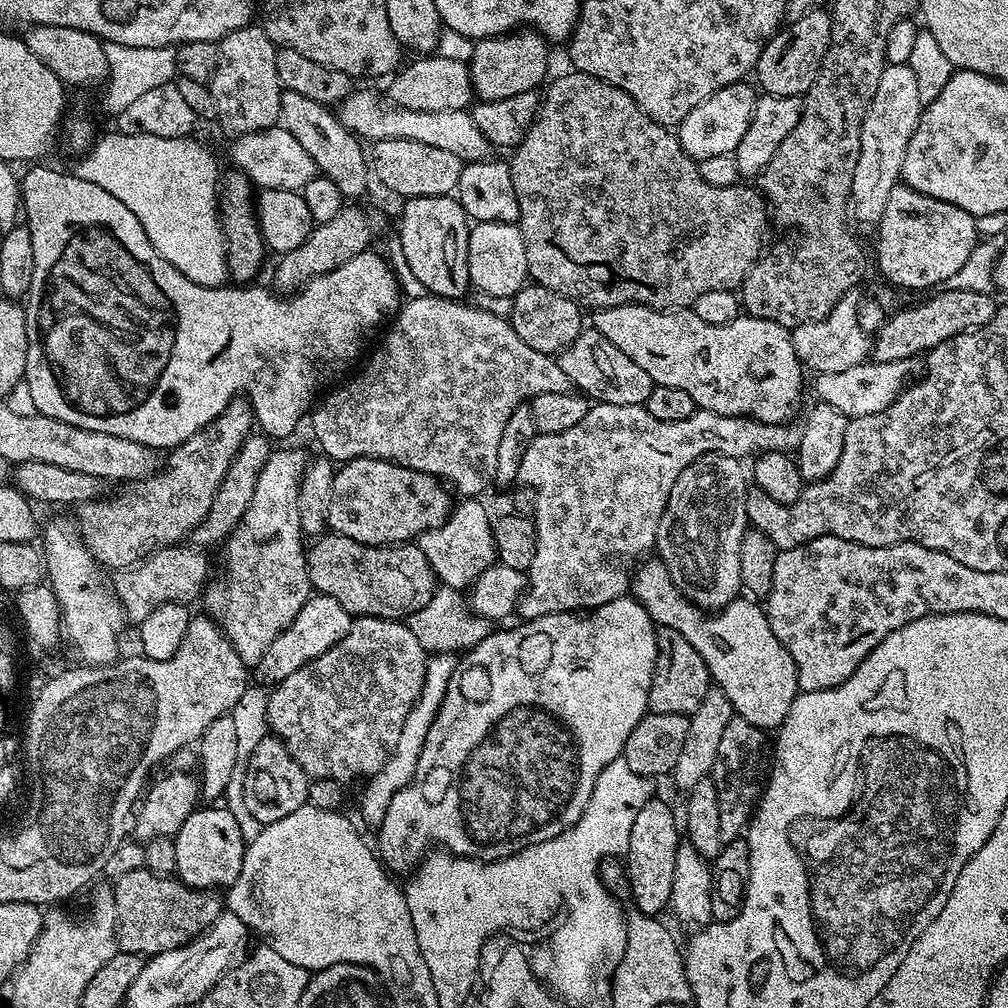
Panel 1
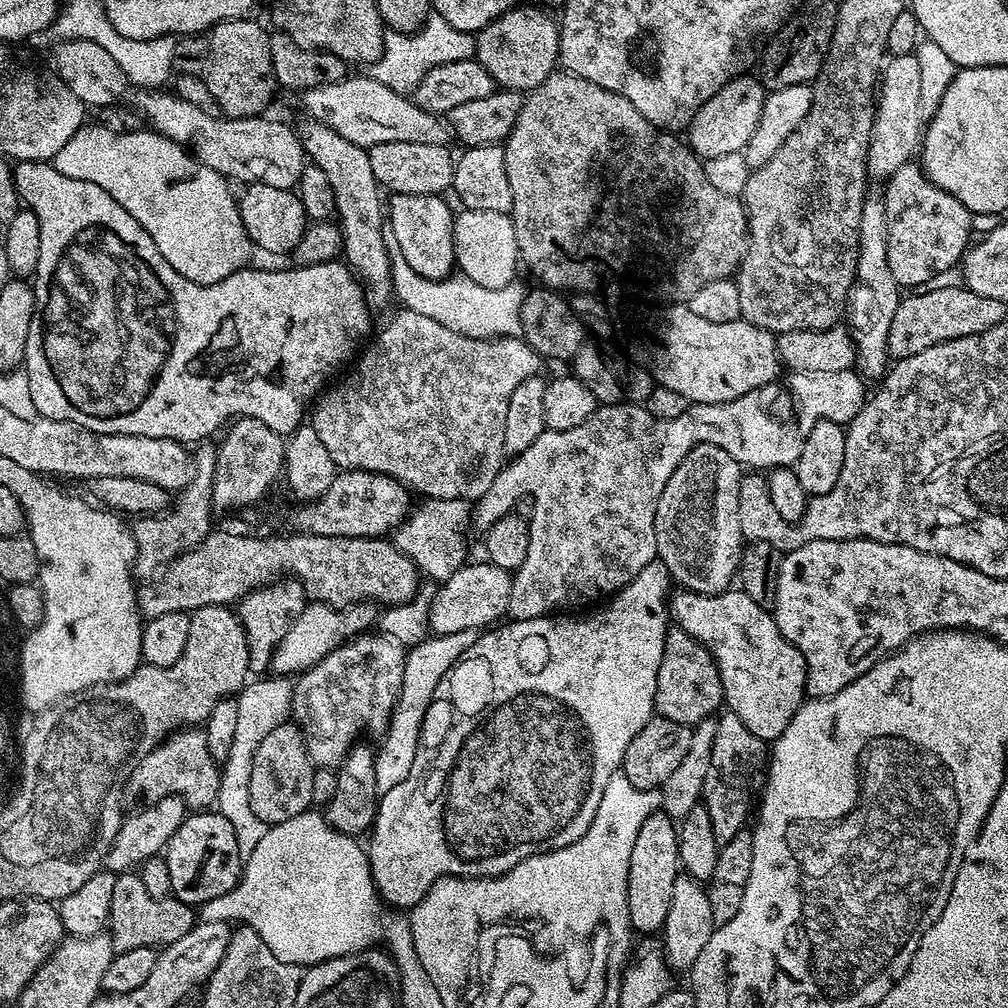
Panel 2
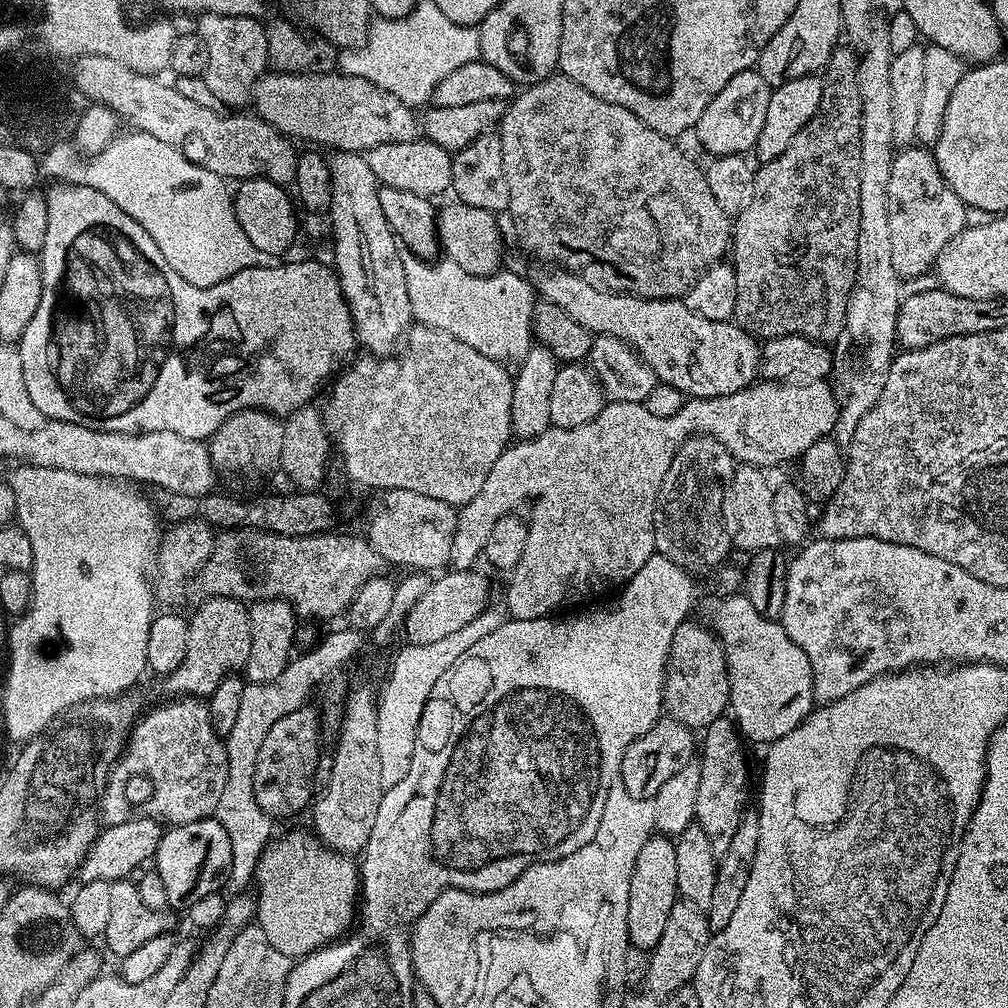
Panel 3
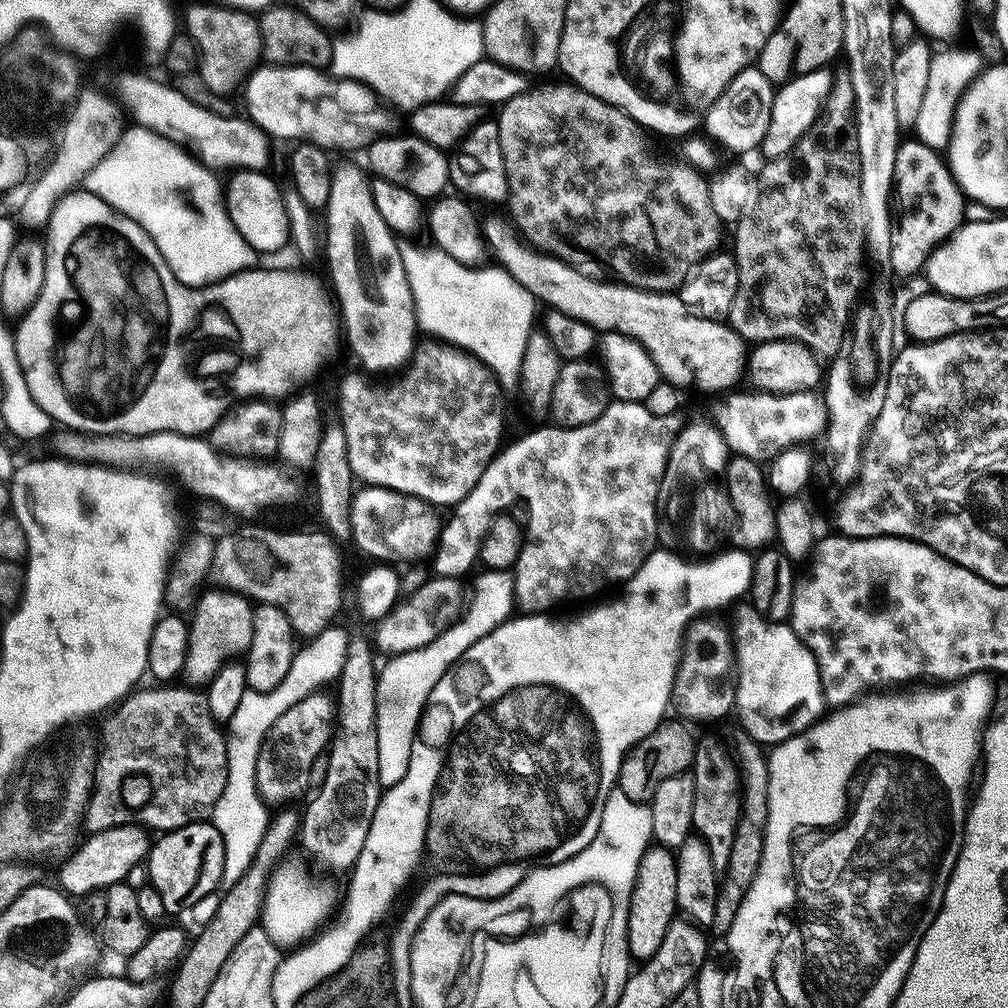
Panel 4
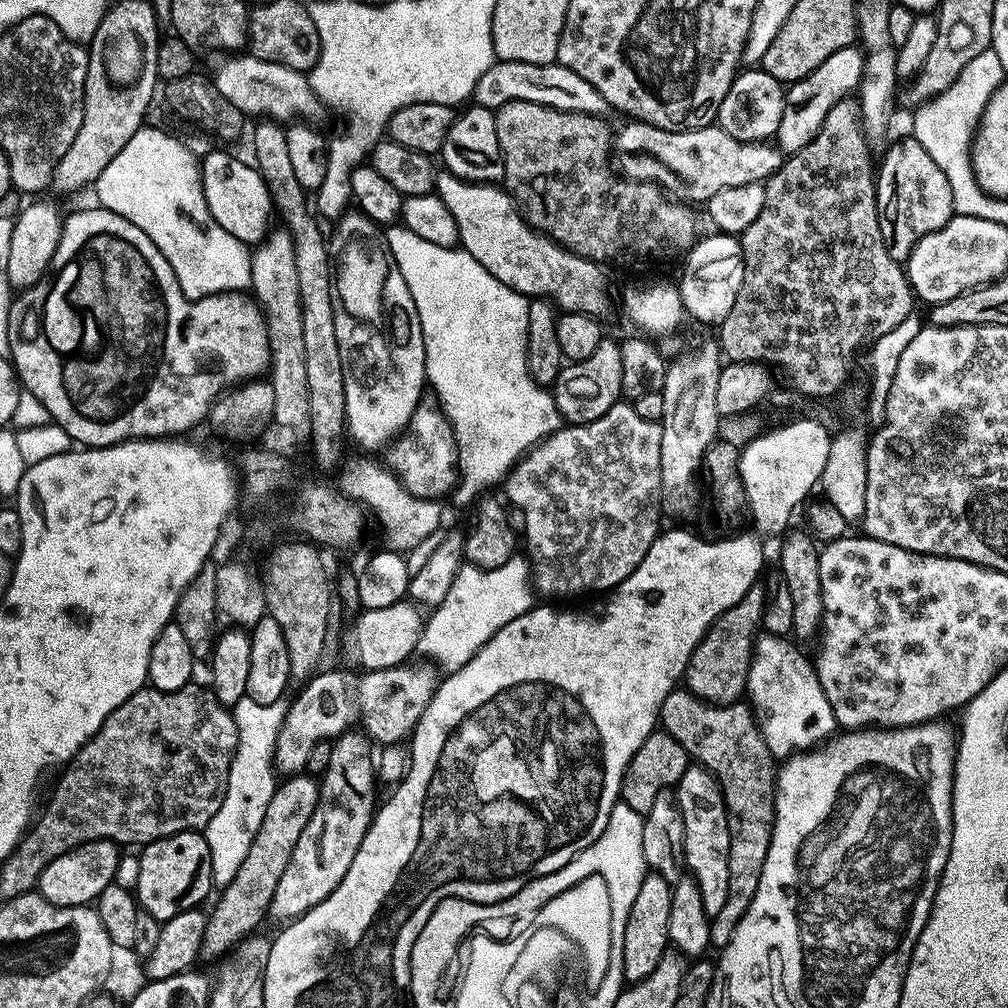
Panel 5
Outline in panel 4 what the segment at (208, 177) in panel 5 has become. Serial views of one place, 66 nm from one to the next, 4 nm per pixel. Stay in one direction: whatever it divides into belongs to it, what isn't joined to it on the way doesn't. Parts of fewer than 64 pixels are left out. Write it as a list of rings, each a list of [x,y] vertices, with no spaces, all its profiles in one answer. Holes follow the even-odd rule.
[[[236,170],[231,173],[232,176],[228,180],[228,186],[222,192],[224,201],[224,209],[228,212],[230,222],[234,222],[234,226],[238,230],[238,234],[242,234],[242,238],[246,238],[249,246],[258,254],[264,252],[276,252],[283,244],[289,243],[288,222],[285,206],[283,205],[281,187],[277,187],[275,182],[268,177],[269,173],[264,170]]]

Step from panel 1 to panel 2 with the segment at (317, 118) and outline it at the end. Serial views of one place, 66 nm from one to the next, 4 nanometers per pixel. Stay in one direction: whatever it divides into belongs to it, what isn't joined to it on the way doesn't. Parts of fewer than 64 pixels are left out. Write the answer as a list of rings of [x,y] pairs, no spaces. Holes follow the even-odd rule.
[[[304,118],[298,127],[298,135],[305,157],[316,164],[318,170],[323,170],[330,186],[334,186],[336,216],[340,232],[344,235],[343,259],[362,281],[369,305],[373,309],[386,307],[394,300],[392,263],[388,257],[386,216],[382,211],[382,200],[380,204],[382,189],[374,178],[374,169],[370,167],[368,149],[354,146],[354,142],[346,142],[342,134],[334,134],[334,130],[311,118]]]

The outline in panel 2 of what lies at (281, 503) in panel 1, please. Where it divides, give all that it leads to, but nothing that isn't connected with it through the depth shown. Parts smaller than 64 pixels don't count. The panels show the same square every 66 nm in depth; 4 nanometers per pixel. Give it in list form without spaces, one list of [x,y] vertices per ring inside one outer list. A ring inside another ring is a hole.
[[[295,578],[277,579],[241,597],[238,601],[238,615],[248,643],[249,673],[264,674],[269,671],[278,642],[286,638],[286,630],[294,626],[294,618],[302,614],[305,603],[306,593],[300,581]]]

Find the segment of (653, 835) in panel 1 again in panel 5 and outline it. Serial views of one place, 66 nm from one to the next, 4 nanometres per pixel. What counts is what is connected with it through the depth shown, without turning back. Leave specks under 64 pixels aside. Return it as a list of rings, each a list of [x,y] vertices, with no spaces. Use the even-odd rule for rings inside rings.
[[[649,871],[644,877],[638,895],[634,897],[634,906],[626,918],[626,930],[622,938],[622,962],[624,979],[628,984],[637,984],[646,974],[652,973],[654,966],[662,962],[664,953],[669,951],[670,906],[672,905],[673,885],[659,872]]]

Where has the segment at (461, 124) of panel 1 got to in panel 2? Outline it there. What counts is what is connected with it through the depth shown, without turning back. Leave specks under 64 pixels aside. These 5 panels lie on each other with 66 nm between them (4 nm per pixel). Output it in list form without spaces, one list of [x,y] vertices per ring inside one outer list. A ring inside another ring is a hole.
[[[371,74],[364,76],[349,75],[342,82],[330,86],[318,86],[314,90],[306,90],[302,94],[304,108],[311,119],[322,122],[334,134],[342,134],[346,142],[354,142],[359,148],[372,148],[382,142],[426,142],[427,144],[444,144],[446,124],[437,113],[427,112],[416,105],[405,93],[390,90],[390,86],[382,86]]]

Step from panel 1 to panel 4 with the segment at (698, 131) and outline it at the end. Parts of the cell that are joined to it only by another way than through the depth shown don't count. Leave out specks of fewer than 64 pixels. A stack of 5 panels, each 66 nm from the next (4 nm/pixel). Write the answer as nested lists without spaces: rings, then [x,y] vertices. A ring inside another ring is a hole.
[[[753,66],[742,69],[726,86],[726,90],[716,99],[714,106],[704,116],[703,131],[713,136],[711,139],[729,148],[732,152],[756,152],[766,138],[766,128],[770,126],[770,112],[776,93],[774,86]]]

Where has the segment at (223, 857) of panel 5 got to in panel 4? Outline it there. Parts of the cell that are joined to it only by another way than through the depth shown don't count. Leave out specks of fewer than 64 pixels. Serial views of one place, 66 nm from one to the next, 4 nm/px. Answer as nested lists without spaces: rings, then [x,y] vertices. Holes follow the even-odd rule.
[[[331,624],[322,634],[311,637],[297,649],[291,660],[286,677],[270,692],[248,689],[242,694],[238,707],[228,721],[227,731],[227,780],[222,797],[215,803],[210,822],[218,830],[223,840],[223,889],[234,886],[242,878],[253,861],[265,834],[270,819],[270,810],[261,798],[257,788],[257,764],[261,746],[273,728],[274,722],[291,706],[297,705],[303,698],[323,689],[324,685],[335,683],[344,668],[348,649],[347,630],[343,625]]]

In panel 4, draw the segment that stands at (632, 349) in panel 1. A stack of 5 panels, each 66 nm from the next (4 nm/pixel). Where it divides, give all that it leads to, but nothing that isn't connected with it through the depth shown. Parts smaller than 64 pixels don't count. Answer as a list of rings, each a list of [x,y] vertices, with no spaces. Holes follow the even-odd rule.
[[[501,216],[486,217],[484,226],[482,222],[483,243],[489,253],[496,255],[495,263],[511,274],[514,282],[530,290],[541,305],[570,314],[570,318],[586,322],[597,333],[617,332],[634,338],[654,358],[661,377],[680,390],[686,384],[694,384],[704,392],[727,393],[727,388],[745,373],[745,341],[727,323],[695,316],[676,294],[646,292],[611,279],[595,280],[577,265],[532,247],[516,231],[511,219]]]

